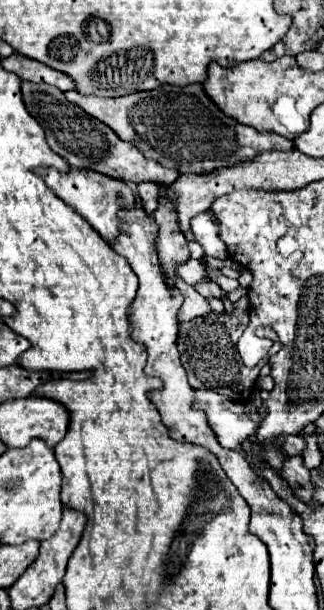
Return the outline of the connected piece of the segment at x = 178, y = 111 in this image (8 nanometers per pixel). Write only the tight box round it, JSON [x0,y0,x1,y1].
[66,85,292,173]

